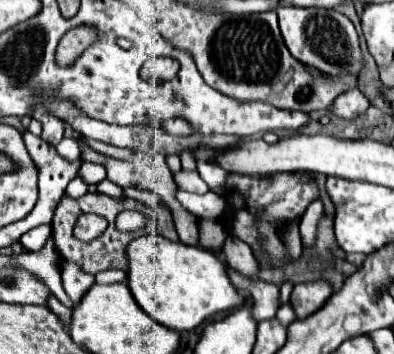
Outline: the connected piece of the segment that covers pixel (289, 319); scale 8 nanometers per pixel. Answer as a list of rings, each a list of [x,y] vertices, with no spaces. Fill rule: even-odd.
[[[287,303],[287,305],[283,305],[283,307],[277,311],[275,319],[277,319],[283,327],[287,327],[289,323],[293,323],[293,321],[295,321],[295,313],[291,311],[291,305],[289,305],[289,303]]]

